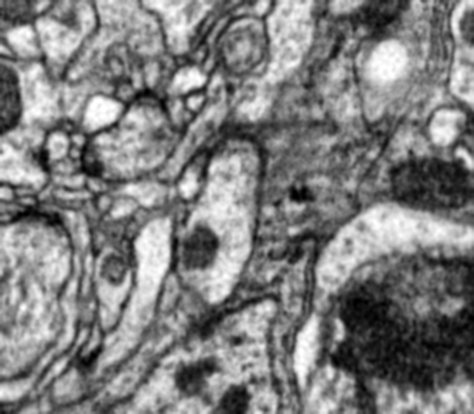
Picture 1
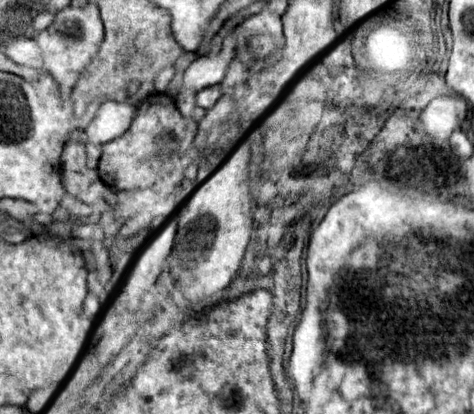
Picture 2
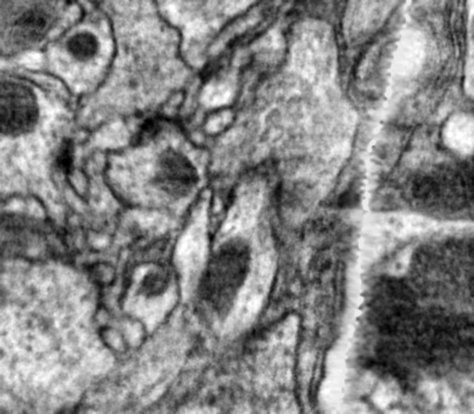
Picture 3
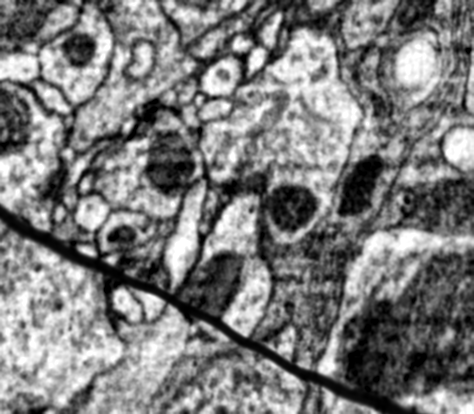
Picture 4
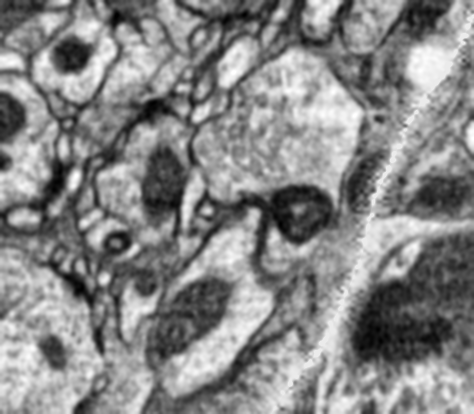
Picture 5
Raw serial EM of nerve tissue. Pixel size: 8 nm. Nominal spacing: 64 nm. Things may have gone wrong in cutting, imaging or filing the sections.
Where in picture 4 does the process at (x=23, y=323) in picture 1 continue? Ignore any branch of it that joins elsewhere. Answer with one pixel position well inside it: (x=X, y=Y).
(x=35, y=331)

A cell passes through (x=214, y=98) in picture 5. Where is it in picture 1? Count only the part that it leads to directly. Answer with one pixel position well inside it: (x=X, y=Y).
(x=195, y=104)

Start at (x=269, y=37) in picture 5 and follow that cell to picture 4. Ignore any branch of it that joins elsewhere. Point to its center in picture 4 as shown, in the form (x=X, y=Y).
(x=257, y=59)

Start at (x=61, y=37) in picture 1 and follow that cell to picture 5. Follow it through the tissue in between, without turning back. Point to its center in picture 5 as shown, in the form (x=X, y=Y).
(x=74, y=65)

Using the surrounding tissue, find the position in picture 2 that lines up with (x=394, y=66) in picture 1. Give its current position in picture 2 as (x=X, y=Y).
(x=393, y=55)

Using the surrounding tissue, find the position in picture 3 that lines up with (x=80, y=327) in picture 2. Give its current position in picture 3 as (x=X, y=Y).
(x=85, y=341)

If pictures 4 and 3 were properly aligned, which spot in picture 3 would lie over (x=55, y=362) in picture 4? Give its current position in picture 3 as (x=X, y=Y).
(x=41, y=381)

